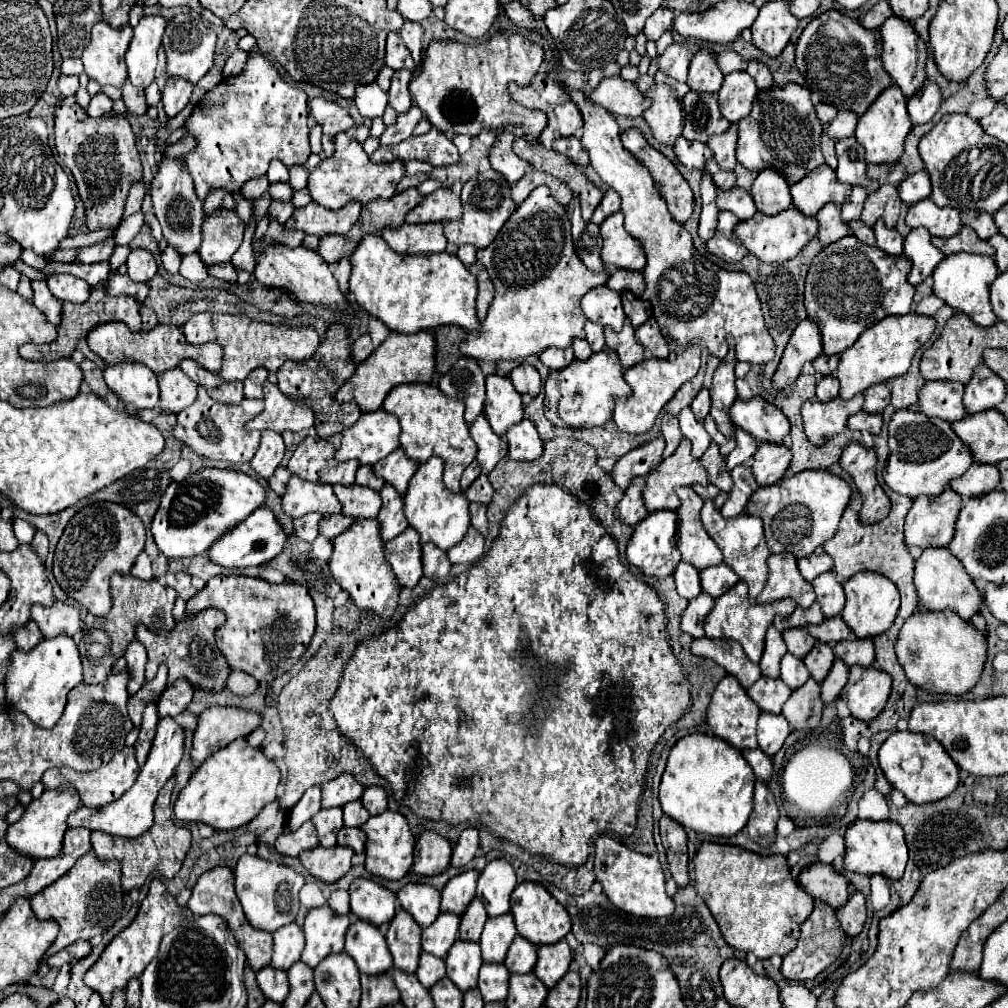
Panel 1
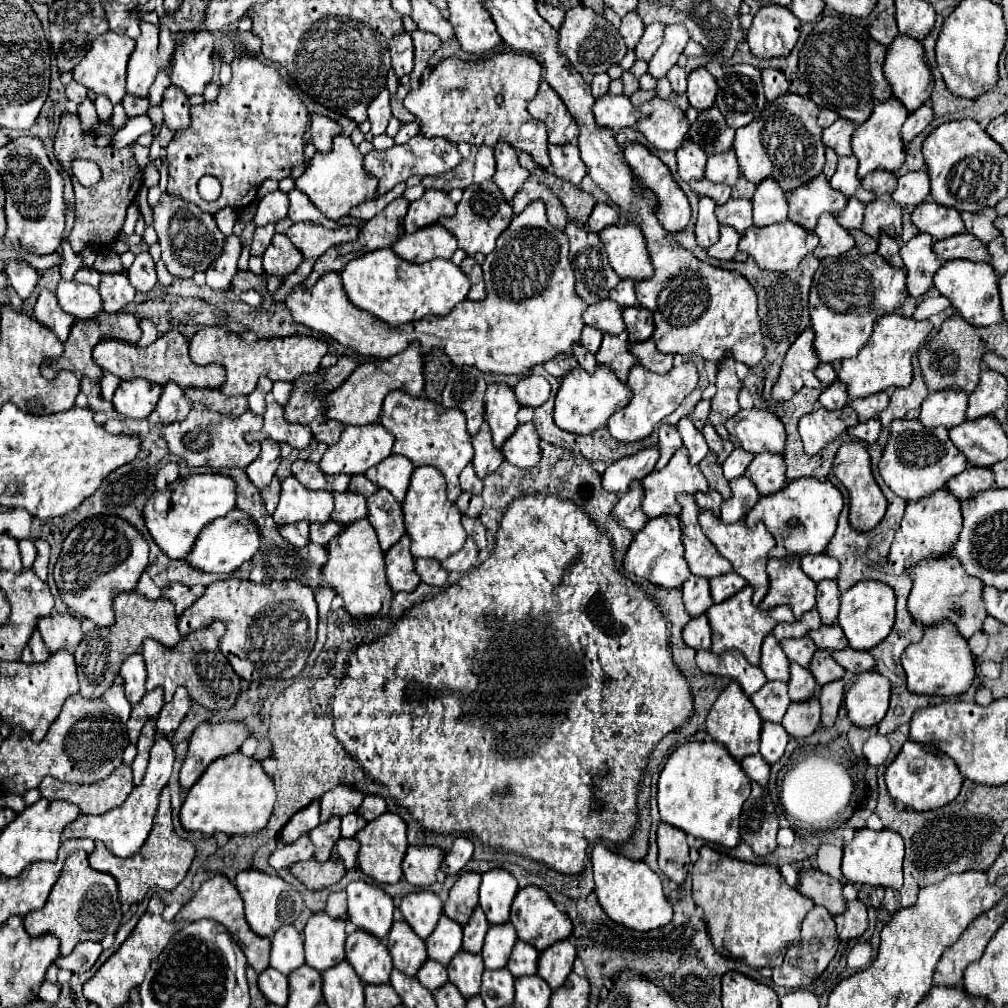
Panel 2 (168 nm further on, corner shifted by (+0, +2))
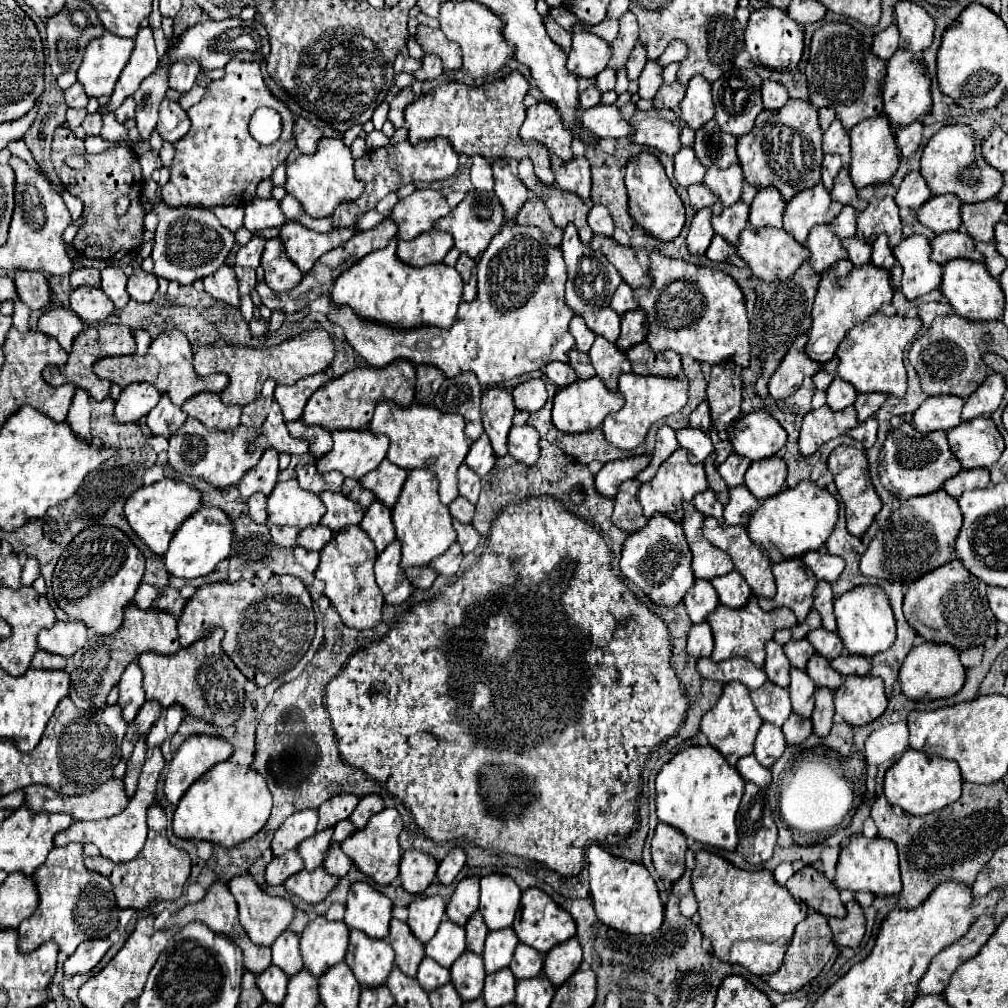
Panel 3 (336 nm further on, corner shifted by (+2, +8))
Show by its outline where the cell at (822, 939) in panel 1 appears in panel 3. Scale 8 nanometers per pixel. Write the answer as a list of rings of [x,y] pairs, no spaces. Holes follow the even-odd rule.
[[[810,911],[806,919],[796,925],[796,931],[786,947],[784,963],[776,973],[770,975],[768,985],[780,993],[794,993],[802,989],[806,983],[810,983],[822,971],[832,953],[834,953],[834,943],[832,943],[832,931],[828,927],[828,917],[820,915],[818,911]]]

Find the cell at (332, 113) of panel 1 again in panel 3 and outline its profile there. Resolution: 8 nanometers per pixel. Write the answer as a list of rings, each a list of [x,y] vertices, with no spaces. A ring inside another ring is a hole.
[[[300,117],[294,125],[294,135],[296,135],[296,145],[302,153],[314,153],[318,147],[318,141],[322,139],[322,131],[314,127],[308,119]]]

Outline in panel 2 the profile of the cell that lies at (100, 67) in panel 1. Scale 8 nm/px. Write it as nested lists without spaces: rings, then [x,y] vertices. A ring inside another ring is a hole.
[[[104,33],[102,37],[94,39],[94,45],[86,53],[86,57],[74,67],[72,75],[78,83],[86,89],[92,89],[96,95],[106,95],[112,103],[120,103],[126,95],[126,63],[130,53],[134,51],[134,41],[126,35],[118,33]]]

